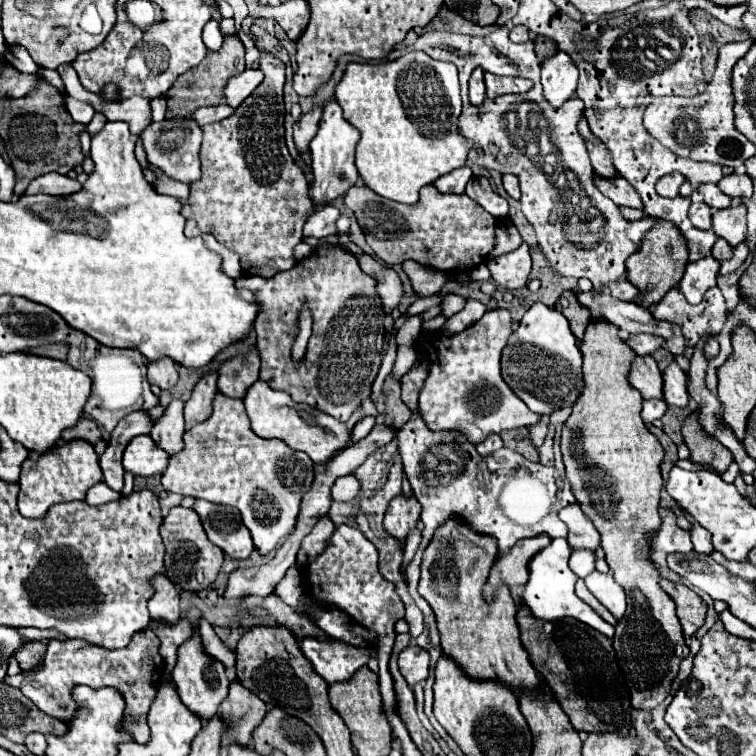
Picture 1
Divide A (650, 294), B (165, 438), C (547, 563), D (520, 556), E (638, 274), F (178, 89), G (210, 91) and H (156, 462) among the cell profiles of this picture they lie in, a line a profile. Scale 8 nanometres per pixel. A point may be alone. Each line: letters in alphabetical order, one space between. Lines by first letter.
A E
B
C
D
F G
H

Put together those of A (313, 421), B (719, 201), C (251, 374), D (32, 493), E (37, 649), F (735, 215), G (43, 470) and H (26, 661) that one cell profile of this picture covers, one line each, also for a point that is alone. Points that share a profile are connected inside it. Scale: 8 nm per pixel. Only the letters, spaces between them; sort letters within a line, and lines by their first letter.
A
B
C
D G
E H
F

